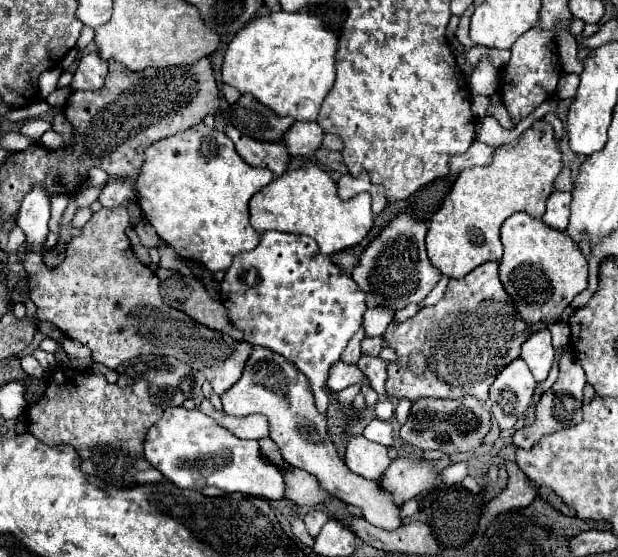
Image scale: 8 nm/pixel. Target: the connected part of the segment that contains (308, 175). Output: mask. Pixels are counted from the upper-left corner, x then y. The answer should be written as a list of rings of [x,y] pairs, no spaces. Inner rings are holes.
[[[300,166],[274,178],[272,184],[256,192],[250,200],[250,224],[256,232],[280,230],[290,234],[304,234],[318,242],[322,254],[336,254],[358,246],[372,228],[372,198],[368,192],[344,202],[338,198],[336,182],[318,166]]]

